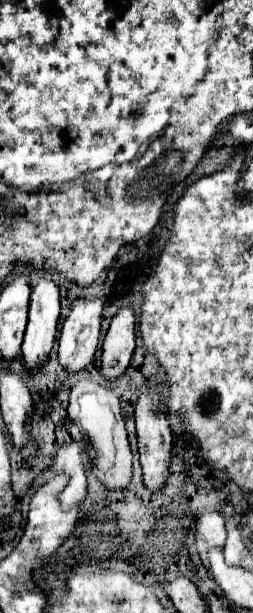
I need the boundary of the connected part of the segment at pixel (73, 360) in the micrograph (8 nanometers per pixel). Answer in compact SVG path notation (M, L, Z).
M77 297L69 305L69 315L63 321L61 335L59 335L59 363L69 371L77 373L79 369L87 367L93 361L93 355L99 345L99 329L101 329L101 313L103 313L103 301L95 297Z

